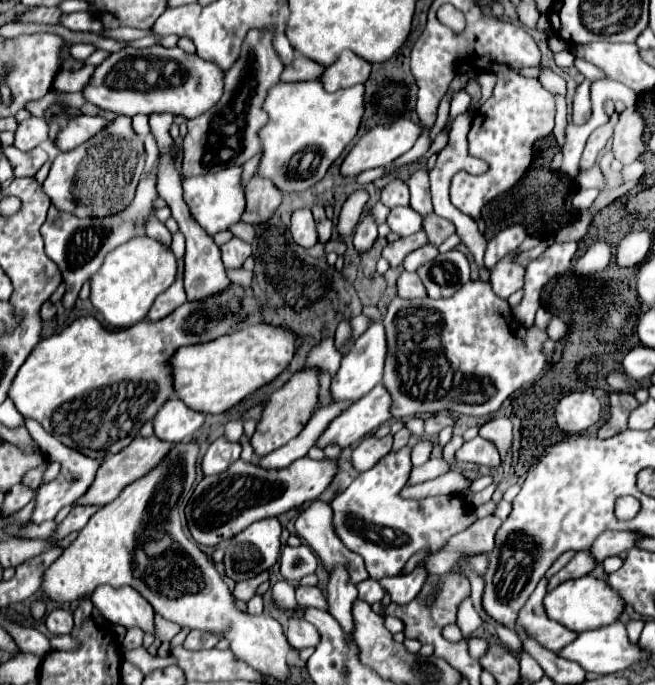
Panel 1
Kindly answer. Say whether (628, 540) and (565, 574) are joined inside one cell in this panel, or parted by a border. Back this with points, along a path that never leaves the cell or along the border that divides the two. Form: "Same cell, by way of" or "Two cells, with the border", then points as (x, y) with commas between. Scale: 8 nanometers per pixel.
Two cells, with the border (589, 550), (589, 553), (593, 556), (593, 559), (595, 559), (595, 561), (598, 564)

